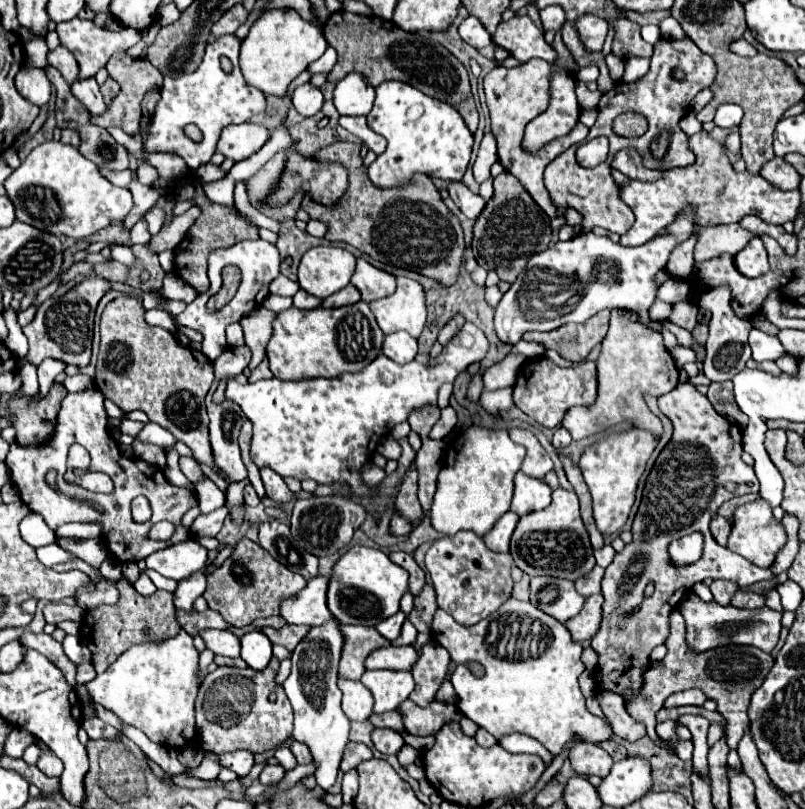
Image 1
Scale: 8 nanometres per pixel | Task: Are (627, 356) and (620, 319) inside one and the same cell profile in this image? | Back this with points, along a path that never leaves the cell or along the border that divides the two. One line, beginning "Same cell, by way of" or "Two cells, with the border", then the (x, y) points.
Same cell, by way of (625, 338)

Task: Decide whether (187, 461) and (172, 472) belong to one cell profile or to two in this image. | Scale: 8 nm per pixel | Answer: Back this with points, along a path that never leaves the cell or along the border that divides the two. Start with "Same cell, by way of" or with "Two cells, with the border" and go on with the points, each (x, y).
Two cells, with the border (180, 457), (179, 468), (181, 468), (181, 472), (185, 474), (185, 476), (193, 483), (194, 486)

